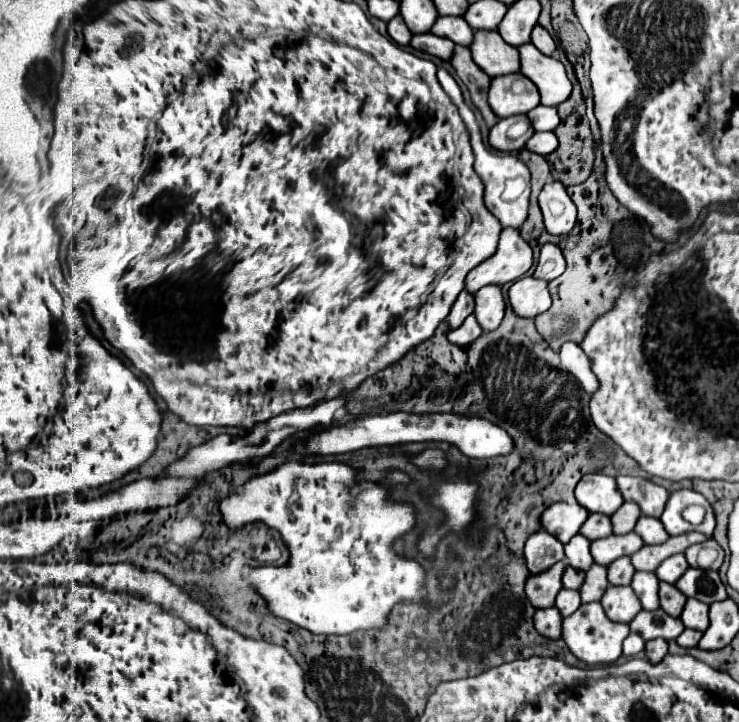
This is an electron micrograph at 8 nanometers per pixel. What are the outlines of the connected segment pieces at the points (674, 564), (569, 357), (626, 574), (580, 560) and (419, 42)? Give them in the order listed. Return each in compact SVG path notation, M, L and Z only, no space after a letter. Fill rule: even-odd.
M675 555L675 557L669 557L669 559L665 559L659 567L657 567L657 571L655 571L655 575L657 575L657 579L659 581L665 581L665 583L675 583L685 571L689 569L689 565L687 565L687 561L685 561L685 555Z
M573 341L563 343L561 349L559 349L559 357L561 357L563 367L565 367L571 375L577 377L577 381L581 383L581 387L583 387L589 395L591 395L593 391L597 391L599 381L597 381L597 377L595 377L593 371L591 371L591 361L589 361L589 357L583 353L583 349L581 349L577 343L573 343Z
M621 557L607 567L607 579L611 585L629 585L635 569L629 557Z
M579 533L565 545L565 557L567 557L567 561L569 561L569 565L573 569L587 571L593 565L593 557L589 553L589 545L591 545L591 541L587 537L579 535Z
M433 33L413 35L409 45L411 45L413 49L417 49L417 51L429 53L429 55L439 57L439 59L443 59L443 61L449 61L449 59L451 59L451 55L453 55L453 47L455 47L453 41L443 39L443 37L437 37L437 35L433 35Z

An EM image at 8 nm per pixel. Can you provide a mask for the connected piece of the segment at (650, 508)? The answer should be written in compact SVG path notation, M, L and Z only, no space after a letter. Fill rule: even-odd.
M617 477L615 481L619 487L619 493L623 495L623 501L631 501L639 505L641 513L647 517L657 517L657 519L661 517L663 507L669 499L669 493L665 487L641 477Z

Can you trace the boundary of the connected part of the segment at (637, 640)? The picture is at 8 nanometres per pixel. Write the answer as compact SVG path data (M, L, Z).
M629 633L629 637L623 641L623 655L633 657L633 655L641 653L643 647L645 647L645 641L637 633Z

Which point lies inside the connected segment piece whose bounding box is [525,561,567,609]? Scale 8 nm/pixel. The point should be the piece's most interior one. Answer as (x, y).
(541, 589)

